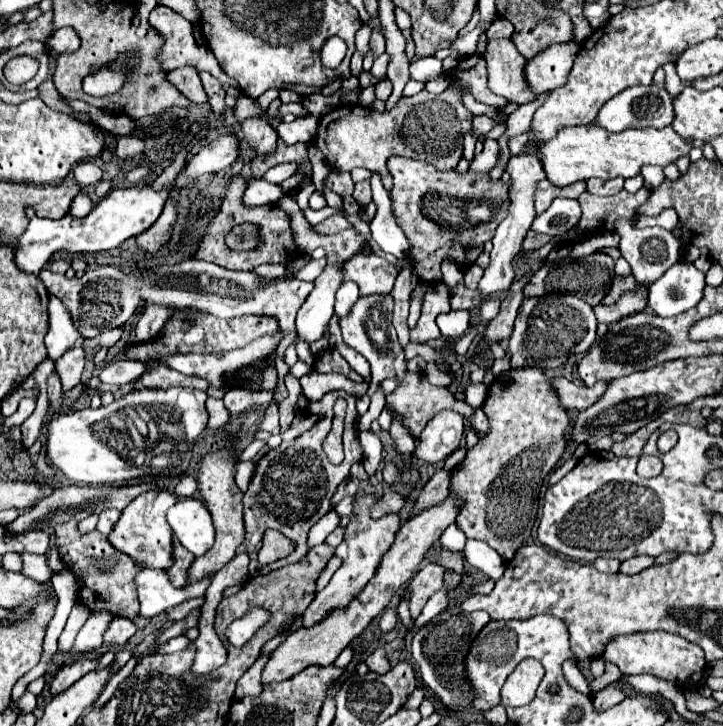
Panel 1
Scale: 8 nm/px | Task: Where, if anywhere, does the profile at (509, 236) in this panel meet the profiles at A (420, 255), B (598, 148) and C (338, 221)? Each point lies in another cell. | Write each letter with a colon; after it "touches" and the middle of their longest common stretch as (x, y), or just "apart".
A: touches (506, 212)
B: touches (541, 164)
C: apart

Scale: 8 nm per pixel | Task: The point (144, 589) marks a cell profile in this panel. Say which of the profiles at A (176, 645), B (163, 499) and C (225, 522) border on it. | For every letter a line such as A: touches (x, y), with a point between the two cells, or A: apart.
A: apart
B: touches (154, 568)
C: touches (195, 581)

